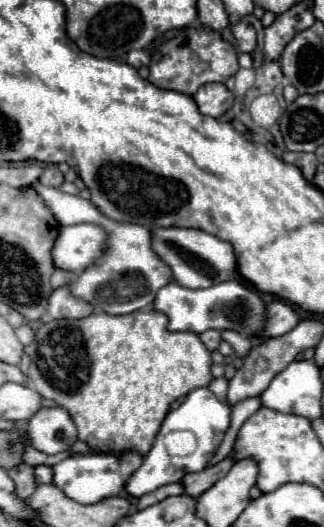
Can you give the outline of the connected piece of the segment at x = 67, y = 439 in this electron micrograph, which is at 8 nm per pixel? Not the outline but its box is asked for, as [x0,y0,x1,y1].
[27,407,77,455]

